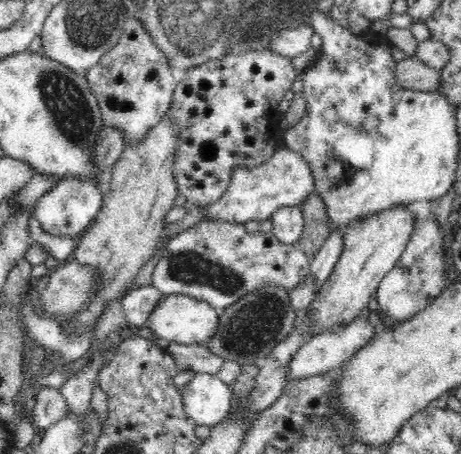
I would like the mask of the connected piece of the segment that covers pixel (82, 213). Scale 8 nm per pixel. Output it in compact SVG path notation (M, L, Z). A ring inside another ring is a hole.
M70 178L60 181L56 186L42 193L33 208L34 216L40 223L40 228L52 236L70 236L79 238L96 220L103 205L104 190L100 183L93 180Z

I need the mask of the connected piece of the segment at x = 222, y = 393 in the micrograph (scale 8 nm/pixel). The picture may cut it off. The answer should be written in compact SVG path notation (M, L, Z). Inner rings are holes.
M198 373L181 388L185 413L198 426L213 427L231 412L231 385L217 375Z

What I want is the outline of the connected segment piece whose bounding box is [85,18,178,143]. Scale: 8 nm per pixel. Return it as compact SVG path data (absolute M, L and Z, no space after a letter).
M129 18L124 24L123 36L119 42L102 58L102 61L90 68L85 74L88 86L93 90L99 102L104 125L121 130L125 143L137 143L164 118L168 112L178 81L172 75L166 56L158 49L144 24L138 18Z

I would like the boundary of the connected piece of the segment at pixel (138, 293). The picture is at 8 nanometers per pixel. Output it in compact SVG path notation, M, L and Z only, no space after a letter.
M141 285L129 291L121 300L121 306L128 325L137 329L147 326L150 314L162 300L163 294L154 285Z

